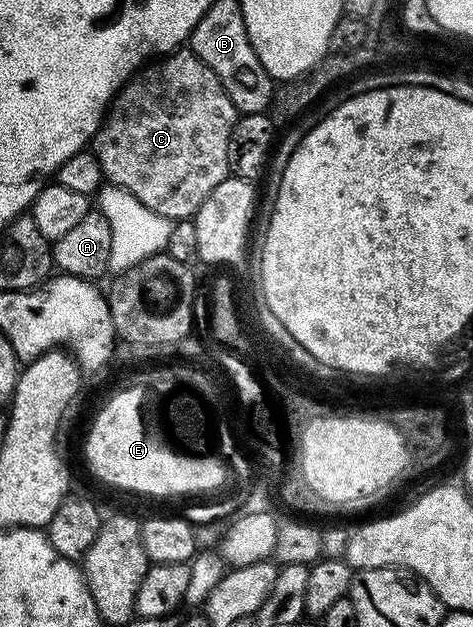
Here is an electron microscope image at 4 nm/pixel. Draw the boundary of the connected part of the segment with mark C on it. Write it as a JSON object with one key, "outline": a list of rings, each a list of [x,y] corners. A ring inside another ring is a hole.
{"outline":[[[178,48],[171,54],[166,54],[150,61],[148,64],[140,67],[137,73],[118,90],[116,98],[110,102],[109,108],[105,112],[105,117],[101,119],[101,126],[97,129],[97,135],[93,137],[91,153],[99,160],[102,179],[110,186],[118,186],[127,192],[131,192],[135,196],[135,200],[139,200],[139,204],[151,208],[151,212],[155,212],[164,218],[170,220],[192,219],[193,215],[196,214],[199,207],[203,204],[203,200],[207,200],[207,196],[215,188],[219,188],[219,184],[223,184],[225,178],[230,177],[227,144],[231,140],[231,128],[237,123],[239,117],[238,111],[230,108],[232,104],[231,96],[227,96],[219,76],[215,76],[215,72],[211,72],[211,68],[207,68],[207,64],[203,64],[203,60],[199,60],[199,56],[193,53],[192,50]]]}

